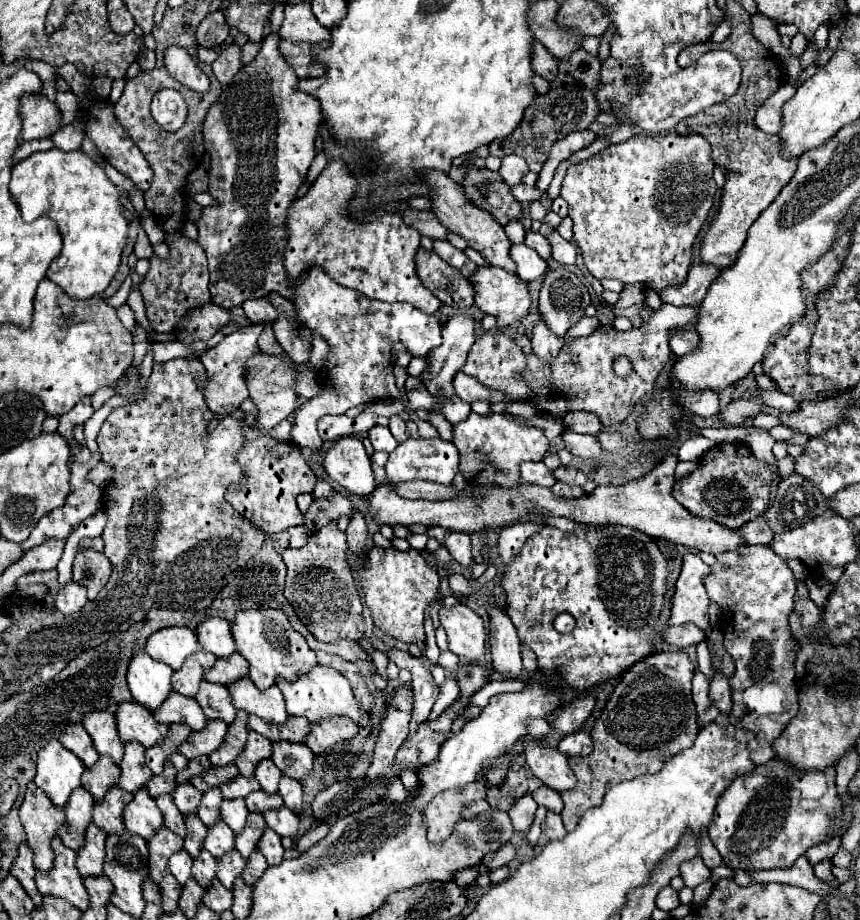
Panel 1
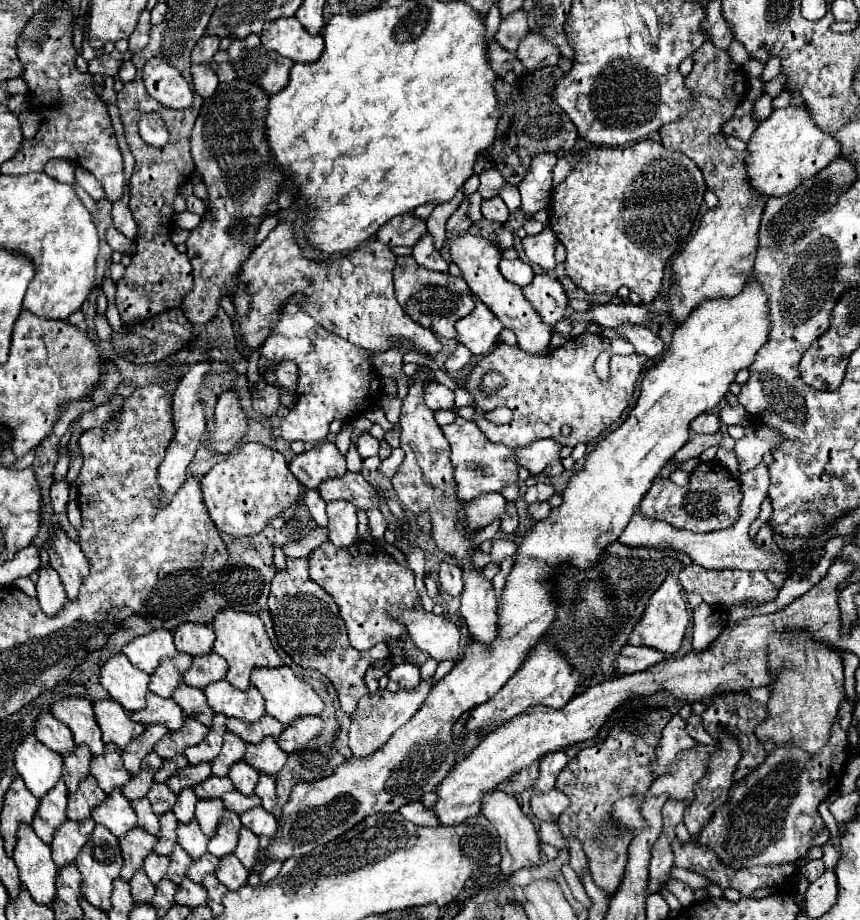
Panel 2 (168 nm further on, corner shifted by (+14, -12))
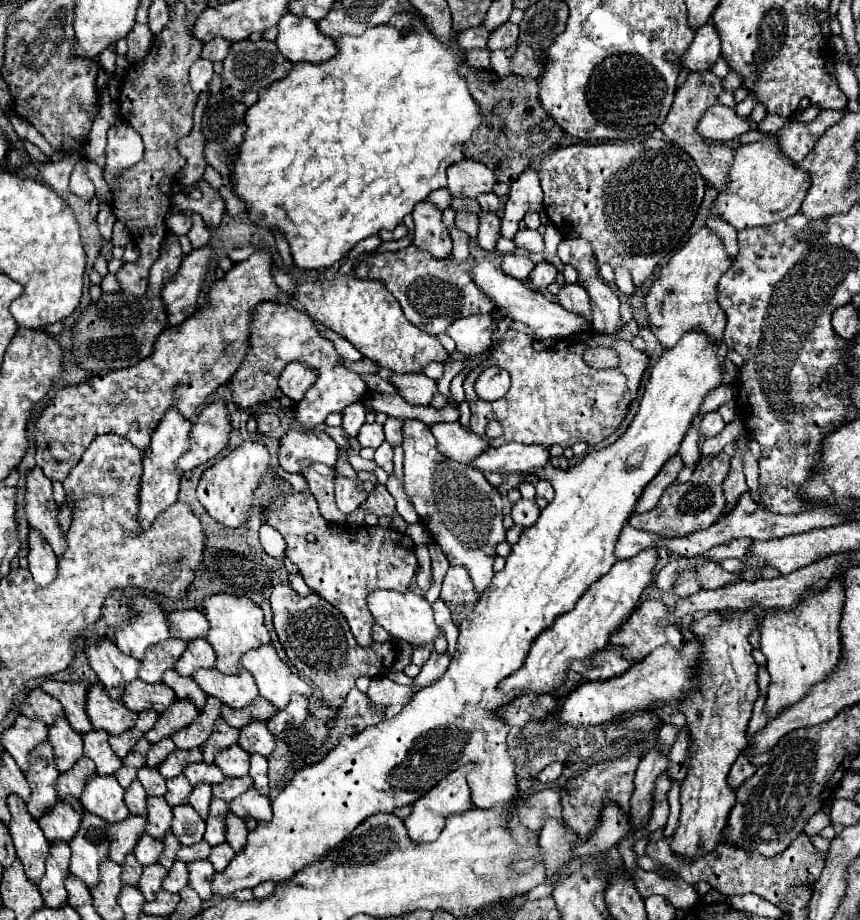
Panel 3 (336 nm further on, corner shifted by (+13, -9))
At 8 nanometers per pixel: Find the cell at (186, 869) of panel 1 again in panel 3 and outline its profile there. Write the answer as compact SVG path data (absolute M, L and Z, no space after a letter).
M143 835L143 837L139 839L137 847L135 847L135 857L137 857L137 861L139 861L143 867L147 867L147 865L157 863L161 851L163 851L163 843L161 843L161 841L155 841L155 839L151 839L149 835Z

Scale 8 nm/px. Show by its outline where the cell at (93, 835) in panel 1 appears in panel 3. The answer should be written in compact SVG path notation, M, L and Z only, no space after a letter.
M65 799L59 801L49 815L43 815L43 819L39 819L39 827L43 829L49 843L57 839L69 843L79 831L83 813L85 809L77 799Z

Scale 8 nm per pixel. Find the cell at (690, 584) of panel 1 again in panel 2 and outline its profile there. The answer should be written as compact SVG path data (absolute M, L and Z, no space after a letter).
M668 576L664 580L664 584L652 594L648 606L642 612L642 618L636 622L632 634L628 636L628 644L650 646L650 648L654 648L654 650L658 650L658 652L662 652L666 656L672 656L682 646L682 638L684 638L688 622L690 622L690 612L688 612L686 600L682 596L682 590L678 586L678 580Z

